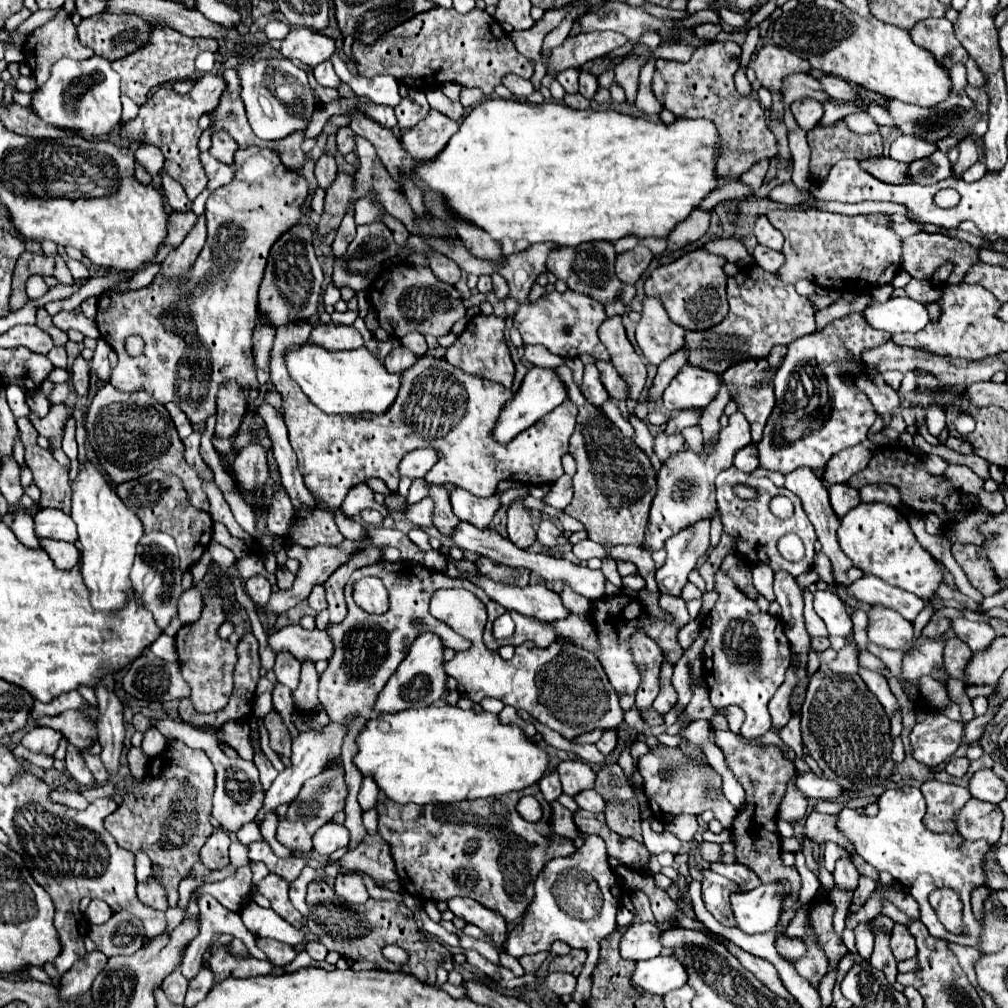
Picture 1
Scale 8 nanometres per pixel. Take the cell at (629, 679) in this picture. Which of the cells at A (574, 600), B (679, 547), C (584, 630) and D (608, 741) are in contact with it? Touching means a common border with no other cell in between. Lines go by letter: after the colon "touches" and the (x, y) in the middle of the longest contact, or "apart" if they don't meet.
A: touches (590, 609)
B: touches (670, 594)
C: touches (595, 634)
D: apart

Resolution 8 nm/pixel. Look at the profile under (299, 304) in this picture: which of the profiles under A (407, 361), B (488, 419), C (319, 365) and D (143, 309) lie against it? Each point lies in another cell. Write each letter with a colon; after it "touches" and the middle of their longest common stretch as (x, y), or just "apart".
A: apart
B: touches (292, 323)
C: apart
D: touches (265, 267)

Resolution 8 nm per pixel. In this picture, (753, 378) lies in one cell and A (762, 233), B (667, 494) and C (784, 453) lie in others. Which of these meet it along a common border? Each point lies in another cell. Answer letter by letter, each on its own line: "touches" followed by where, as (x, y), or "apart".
A: apart
B: touches (748, 422)
C: touches (771, 411)

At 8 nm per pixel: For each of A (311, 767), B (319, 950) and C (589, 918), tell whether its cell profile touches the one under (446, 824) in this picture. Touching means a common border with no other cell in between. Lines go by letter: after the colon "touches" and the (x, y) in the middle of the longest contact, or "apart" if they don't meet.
A: apart
B: apart
C: touches (533, 886)

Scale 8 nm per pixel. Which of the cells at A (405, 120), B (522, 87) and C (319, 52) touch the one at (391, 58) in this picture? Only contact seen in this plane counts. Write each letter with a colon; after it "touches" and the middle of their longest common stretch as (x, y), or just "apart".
A: touches (417, 88)
B: touches (515, 74)
C: apart

